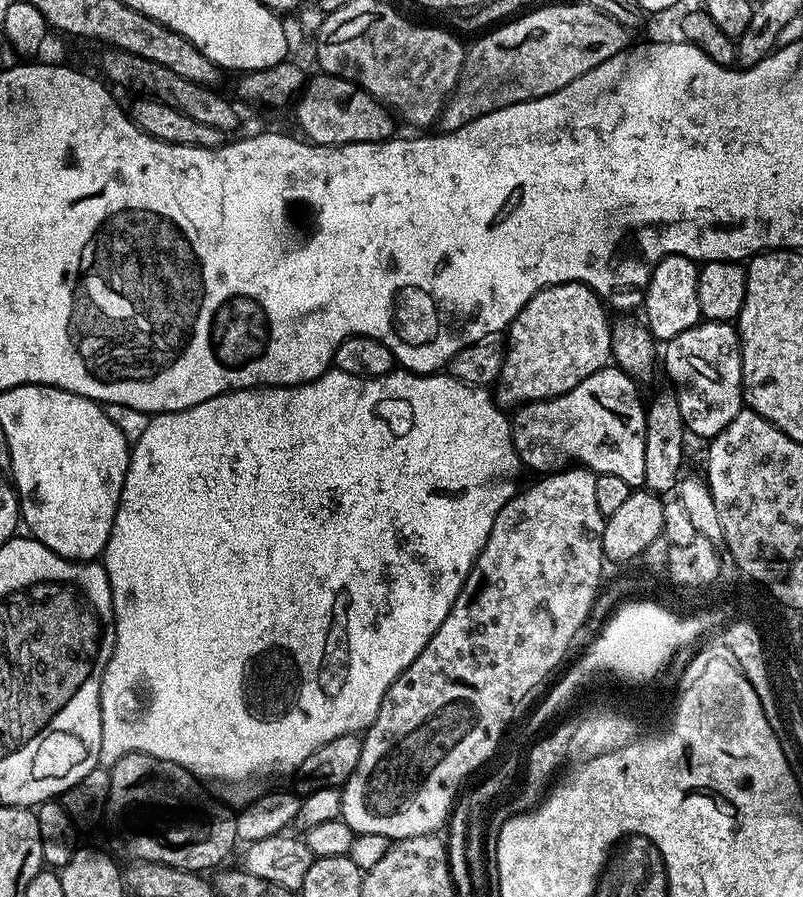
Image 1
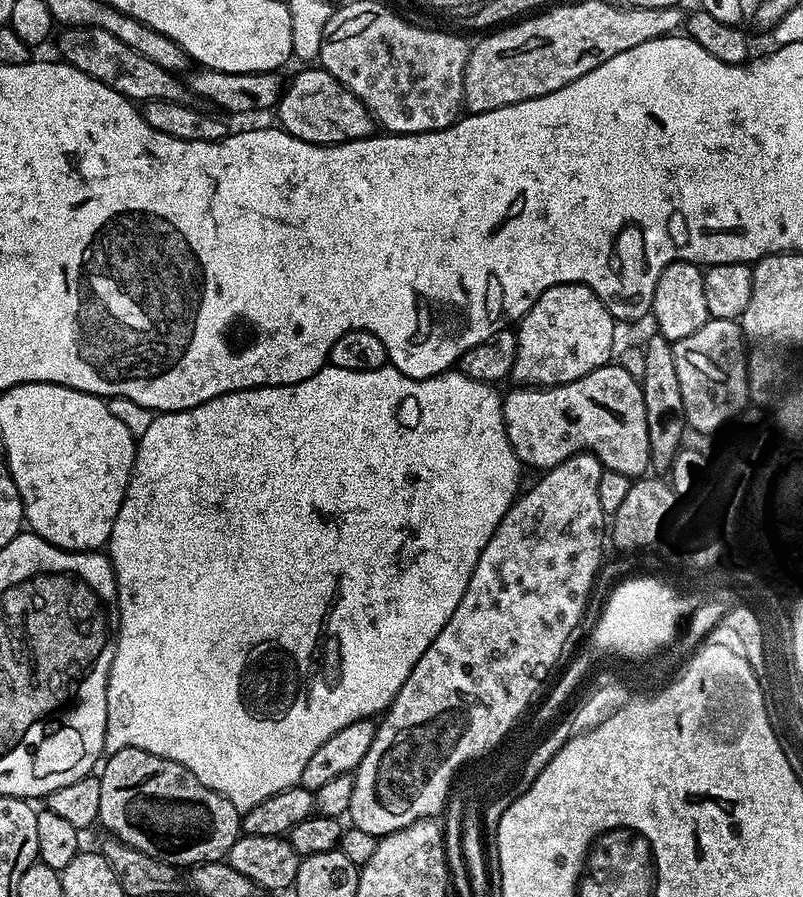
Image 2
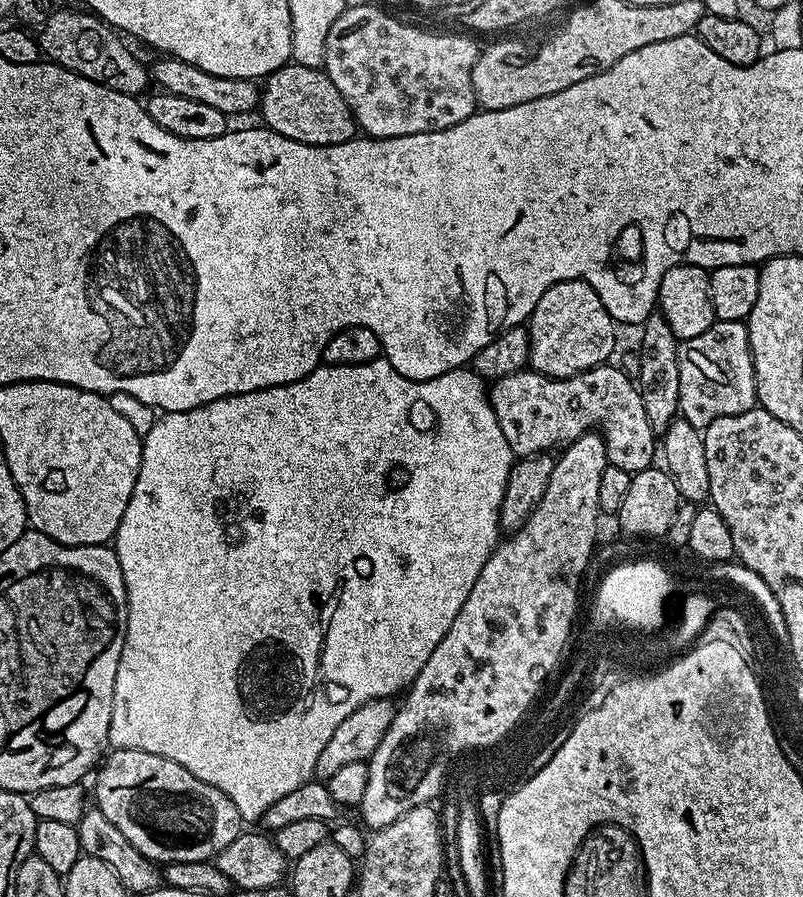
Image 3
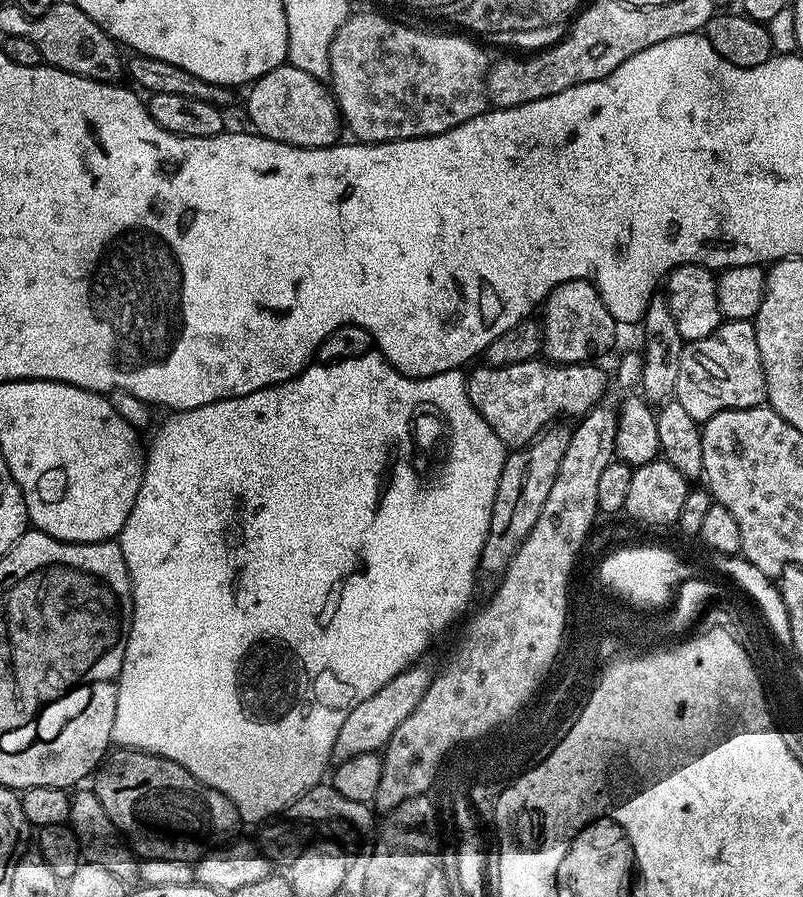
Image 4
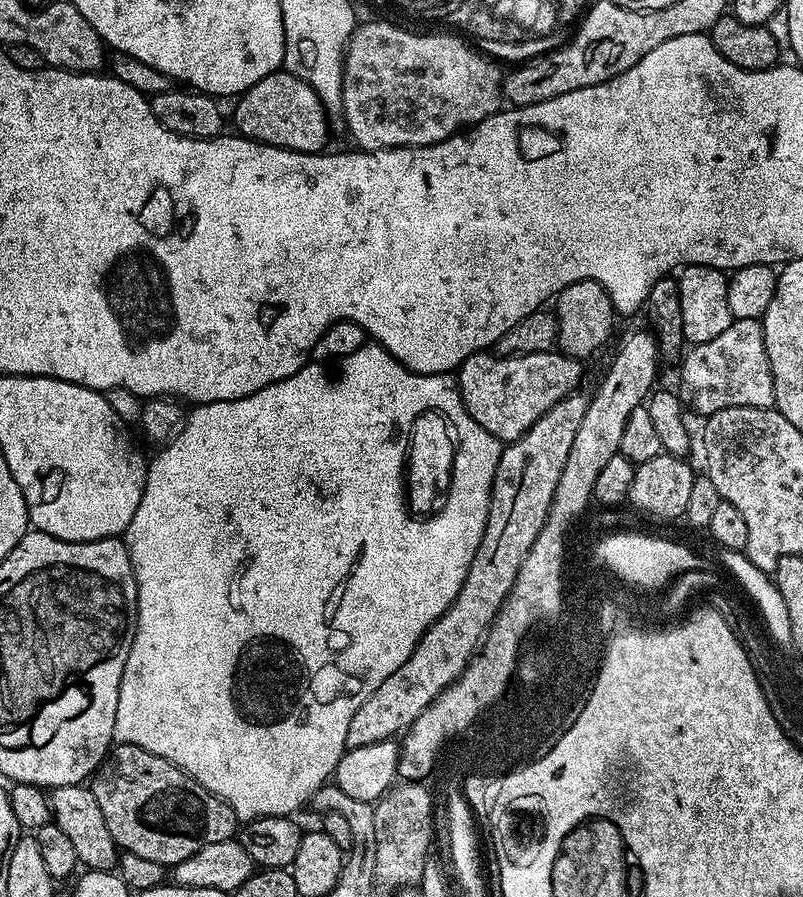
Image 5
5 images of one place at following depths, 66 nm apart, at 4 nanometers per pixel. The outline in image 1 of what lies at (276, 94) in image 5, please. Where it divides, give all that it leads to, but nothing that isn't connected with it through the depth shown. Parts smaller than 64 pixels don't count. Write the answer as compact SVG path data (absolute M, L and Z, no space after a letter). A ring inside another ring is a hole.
M319 74L305 83L303 92L295 101L296 124L303 135L314 144L357 144L358 142L379 142L393 139L392 116L385 105L381 104L366 90L354 82L343 80L341 76Z

